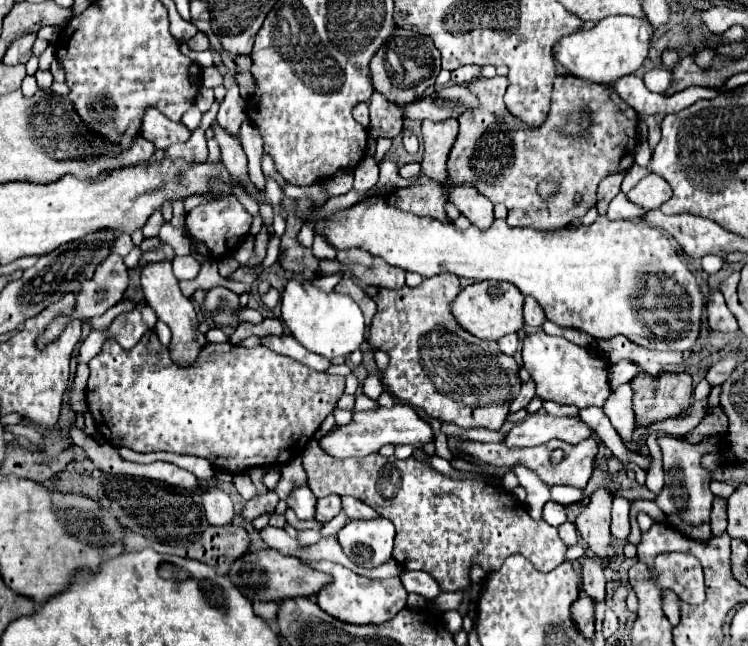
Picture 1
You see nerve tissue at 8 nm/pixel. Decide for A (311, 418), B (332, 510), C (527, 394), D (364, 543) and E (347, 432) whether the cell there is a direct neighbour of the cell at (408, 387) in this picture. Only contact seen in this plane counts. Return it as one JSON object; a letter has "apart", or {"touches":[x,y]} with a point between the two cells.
{"A":"apart","B":"apart","C":{"touches":[515,397]},"D":"apart","E":{"touches":[410,405]}}

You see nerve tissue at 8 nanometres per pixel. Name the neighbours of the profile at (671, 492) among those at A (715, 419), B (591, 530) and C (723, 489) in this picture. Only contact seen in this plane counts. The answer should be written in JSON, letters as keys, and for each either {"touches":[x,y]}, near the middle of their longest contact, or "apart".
{"A":{"touches":[701,441]},"B":"apart","C":{"touches":[710,489]}}

